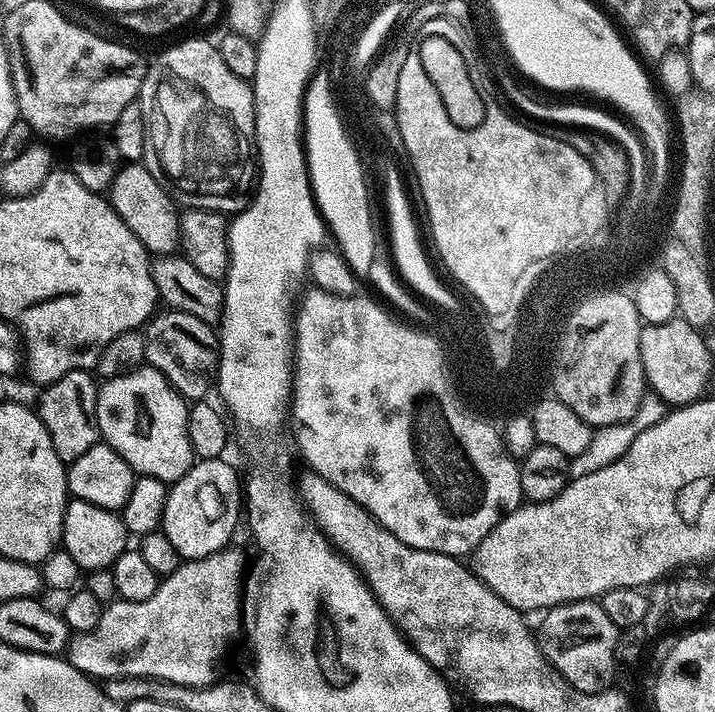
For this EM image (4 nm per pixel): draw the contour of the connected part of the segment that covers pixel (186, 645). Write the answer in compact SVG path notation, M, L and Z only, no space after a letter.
M232 546L223 548L222 551L210 554L206 558L184 560L178 566L178 570L174 570L174 574L161 579L160 584L154 590L154 594L150 594L150 598L146 598L146 602L130 602L129 600L121 600L119 598L113 600L111 604L103 609L101 621L93 628L92 632L81 632L69 639L66 649L68 663L73 664L85 676L95 678L100 682L117 680L123 676L146 676L149 680L165 680L175 684L185 684L191 688L206 688L209 684L217 683L218 677L221 675L221 673L219 674L220 663L223 662L224 655L227 654L228 647L232 644L232 639L235 636L237 639L242 632L242 577L246 572L246 560L244 564L243 554L235 552L234 548Z

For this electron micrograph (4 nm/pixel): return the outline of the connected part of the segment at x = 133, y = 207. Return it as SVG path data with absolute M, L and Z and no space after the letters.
M125 163L112 179L106 196L112 209L120 215L122 222L126 222L126 226L149 253L167 255L179 249L180 215L177 205L168 195L168 191L156 181L154 174L150 174L150 170L144 168L143 163Z

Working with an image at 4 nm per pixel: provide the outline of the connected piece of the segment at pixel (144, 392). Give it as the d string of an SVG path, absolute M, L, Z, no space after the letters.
M141 366L133 372L104 380L97 387L96 397L100 440L109 444L118 454L122 454L122 458L126 458L126 462L136 473L141 476L153 476L163 484L171 486L190 471L194 457L190 446L190 434L186 430L189 405L184 397L179 396L170 386L168 379L157 368Z

